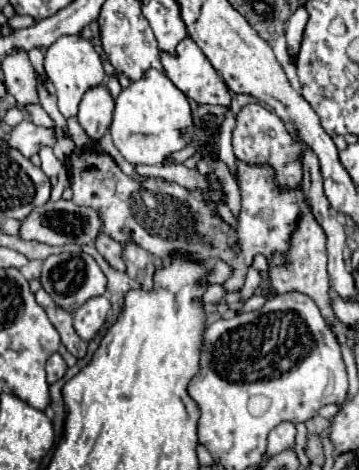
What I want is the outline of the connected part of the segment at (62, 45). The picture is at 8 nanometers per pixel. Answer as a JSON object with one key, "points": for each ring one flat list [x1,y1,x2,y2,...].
{"points":[[64,35,62,39,54,41,46,55,44,55,44,71,48,79,54,83,56,93,58,93,58,109,60,113,68,119,78,113,78,103,82,95,94,87,100,85,104,79,104,69,102,69,102,59,96,53,94,45,88,39,82,39,80,35]]}

